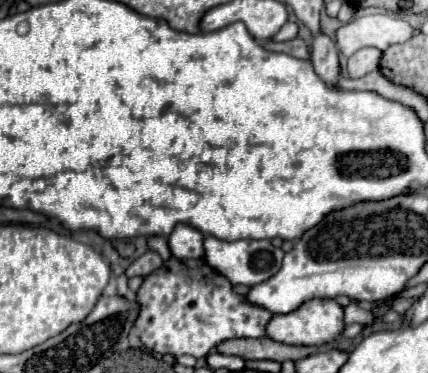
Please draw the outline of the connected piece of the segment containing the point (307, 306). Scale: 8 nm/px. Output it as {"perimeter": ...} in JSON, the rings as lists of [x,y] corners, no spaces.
{"perimeter":[[[312,298],[306,300],[300,308],[288,312],[288,314],[280,314],[280,316],[272,316],[272,320],[266,326],[266,336],[270,336],[276,342],[284,342],[284,344],[300,344],[300,346],[320,346],[324,342],[330,342],[334,338],[340,336],[342,328],[344,328],[344,312],[342,306],[338,302],[334,302],[332,298]]]}

